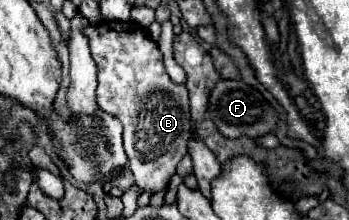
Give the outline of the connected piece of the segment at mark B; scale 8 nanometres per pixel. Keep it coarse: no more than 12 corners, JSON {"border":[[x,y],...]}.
{"border":[[135,22],[85,30],[97,104],[123,124],[141,192],[191,134],[187,88]]}

